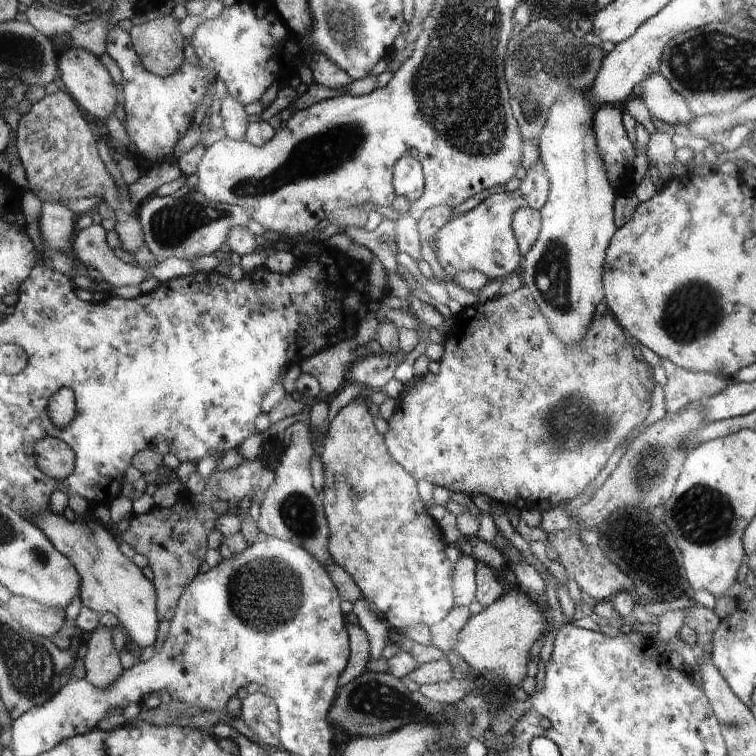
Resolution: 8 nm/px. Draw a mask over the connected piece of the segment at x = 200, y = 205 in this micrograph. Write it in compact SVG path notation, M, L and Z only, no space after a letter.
M199 190L178 198L151 195L141 204L136 215L144 230L145 244L160 263L172 257L194 262L210 254L220 255L220 246L226 242L228 230L236 226L246 227L250 219L240 206L210 200Z

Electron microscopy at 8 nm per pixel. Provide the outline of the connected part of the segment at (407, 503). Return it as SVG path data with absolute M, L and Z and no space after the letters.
M344 408L336 414L335 418L329 422L328 431L323 440L323 449L321 450L321 462L323 464L323 511L325 512L326 518L328 520L328 526L330 531L330 536L328 540L328 552L330 553L331 560L334 561L338 566L342 566L352 578L354 582L358 584L360 592L363 594L363 598L369 601L371 604L375 605L378 610L380 610L380 615L389 624L391 629L400 632L402 628L415 627L416 624L426 624L426 626L432 626L433 624L438 624L442 620L446 619L451 611L454 610L454 596L452 596L452 568L454 564L448 560L444 548L446 544L442 542L442 534L440 534L440 528L436 526L436 522L432 520L432 516L426 512L418 492L416 492L416 482L414 482L414 477L391 456L390 450L387 448L387 444L384 444L385 438L382 438L376 428L374 428L374 422L372 422L372 416L360 408L360 420L354 422L338 422L340 416L344 416Z

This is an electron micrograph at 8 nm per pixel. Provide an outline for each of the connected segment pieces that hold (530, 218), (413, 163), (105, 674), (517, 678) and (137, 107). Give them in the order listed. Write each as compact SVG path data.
M521 207L514 212L512 228L524 255L534 246L541 230L541 212L530 207Z
M408 154L399 158L395 168L396 194L408 198L412 203L422 196L424 184L421 162Z
M100 626L96 632L86 638L83 654L83 672L98 688L114 687L127 671L122 666L120 650L112 642L112 630Z
M512 589L480 613L463 628L459 638L458 654L474 668L476 677L494 672L505 679L509 687L522 687L528 664L528 650L544 630L544 620L534 604L526 600L527 594Z
M119 25L111 30L108 38L108 53L123 71L121 92L123 93L123 104L126 111L126 123L124 125L129 138L138 148L138 152L143 153L148 157L148 160L156 164L161 164L163 161L172 162L176 156L176 148L180 148L180 140L190 132L190 128L194 124L194 118L196 118L200 104L204 102L206 94L211 92L214 81L217 79L216 73L212 72L205 64L190 64L188 61L178 74L168 76L168 78L150 72L144 64L143 57L136 50L131 32L126 32Z

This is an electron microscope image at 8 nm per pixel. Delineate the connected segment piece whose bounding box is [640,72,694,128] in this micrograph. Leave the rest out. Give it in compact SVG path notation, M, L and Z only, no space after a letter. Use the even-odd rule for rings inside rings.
M661 72L648 76L641 86L640 97L659 126L687 125L694 120L682 95L670 86Z

